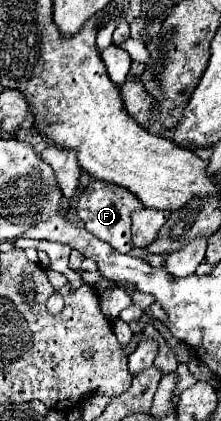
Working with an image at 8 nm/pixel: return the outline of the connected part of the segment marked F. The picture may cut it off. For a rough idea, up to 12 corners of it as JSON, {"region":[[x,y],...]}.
{"region":[[93,179],[75,209],[91,235],[131,251],[131,213],[125,187]]}

